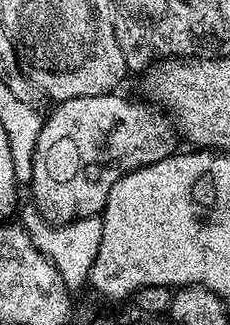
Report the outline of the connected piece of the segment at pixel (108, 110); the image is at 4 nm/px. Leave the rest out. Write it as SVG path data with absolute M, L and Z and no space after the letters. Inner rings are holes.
M84 95L80 99L59 101L53 108L50 114L45 114L40 139L36 139L32 175L28 182L30 193L34 196L33 208L52 225L66 225L69 221L101 214L108 191L112 191L124 174L160 163L160 159L168 159L180 145L180 138L169 116L161 108L142 99L110 103L100 99L100 95Z

